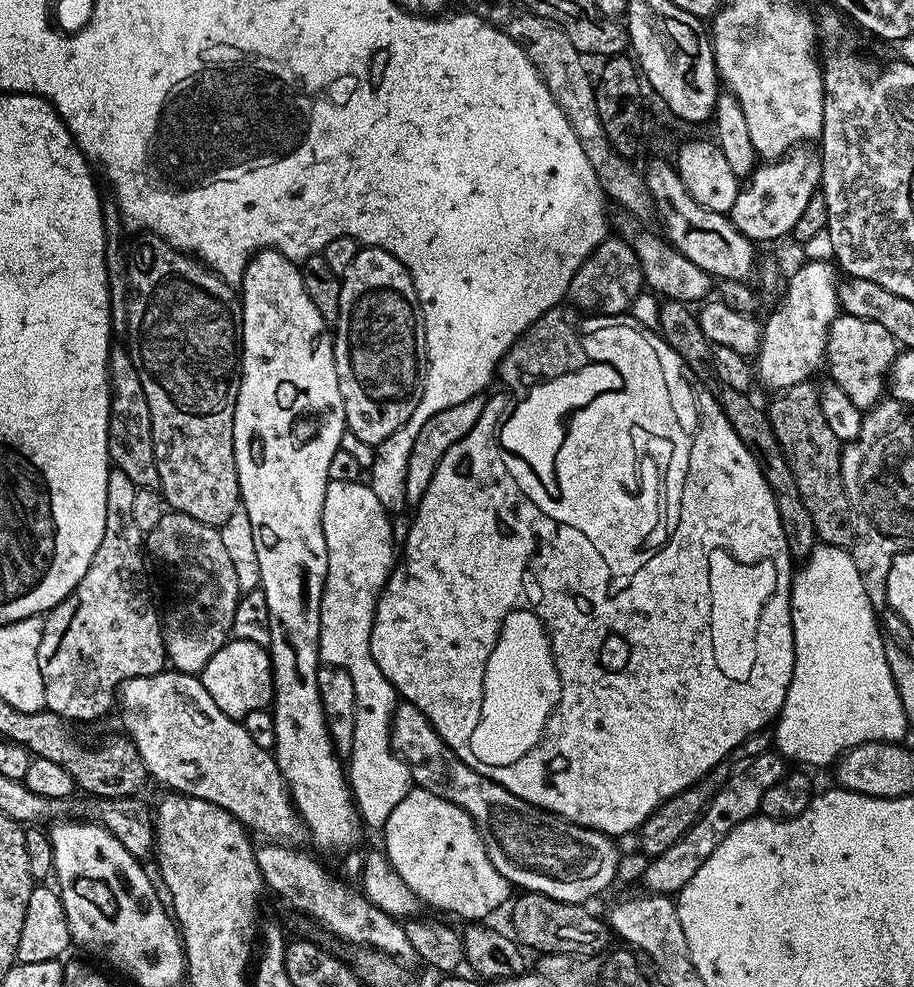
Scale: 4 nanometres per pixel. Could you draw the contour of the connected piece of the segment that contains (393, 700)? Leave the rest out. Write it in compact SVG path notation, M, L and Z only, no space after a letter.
M329 479L326 498L322 506L322 530L326 534L328 573L326 574L326 582L322 590L322 602L320 603L320 659L329 668L341 668L344 670L353 682L356 713L354 714L353 748L350 755L352 765L350 763L347 765L346 775L352 789L352 799L357 812L360 814L363 827L365 829L376 828L376 830L383 829L386 818L390 818L390 814L394 811L394 806L398 806L398 802L402 802L402 798L406 798L406 794L414 787L411 768L404 763L401 756L396 755L392 750L392 716L396 713L398 693L396 687L386 678L386 674L382 674L382 670L378 670L378 662L374 662L374 658L370 654L370 634L372 633L372 623L374 622L374 614L376 613L376 603L380 601L380 593L384 591L384 583L386 583L388 577L392 575L394 567L394 556L392 560L392 524L388 519L390 519L390 513L387 508L382 506L382 502L378 502L378 496L374 494L371 483L364 482L364 484L359 484L356 480Z

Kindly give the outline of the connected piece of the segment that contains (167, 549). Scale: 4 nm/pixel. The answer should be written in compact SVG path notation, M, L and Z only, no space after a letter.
M168 510L158 526L147 533L146 548L172 571L173 578L181 584L180 601L162 616L167 663L177 672L199 674L206 662L210 662L233 635L235 608L242 597L238 575L222 544L220 528L212 528L186 514Z

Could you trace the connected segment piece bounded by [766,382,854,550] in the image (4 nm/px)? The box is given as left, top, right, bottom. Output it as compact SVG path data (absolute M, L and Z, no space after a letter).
M805 382L783 389L777 396L780 397L766 408L767 419L774 426L774 434L782 446L782 454L786 454L786 462L794 474L794 482L798 482L798 494L802 494L802 502L806 502L806 510L810 510L817 541L841 550L851 549L854 530L851 508L847 504L846 490L843 488L840 465L842 441L834 434L834 430L830 430L826 417L822 415L820 389L815 383L812 385L812 382Z

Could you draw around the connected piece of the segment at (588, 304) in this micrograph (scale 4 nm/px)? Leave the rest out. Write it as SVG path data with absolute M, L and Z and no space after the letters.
M605 238L592 251L590 258L586 258L586 262L579 264L572 284L568 287L571 303L585 313L602 316L619 316L627 313L632 296L638 295L640 288L645 287L644 271L636 260L631 243L627 239L612 239Z

